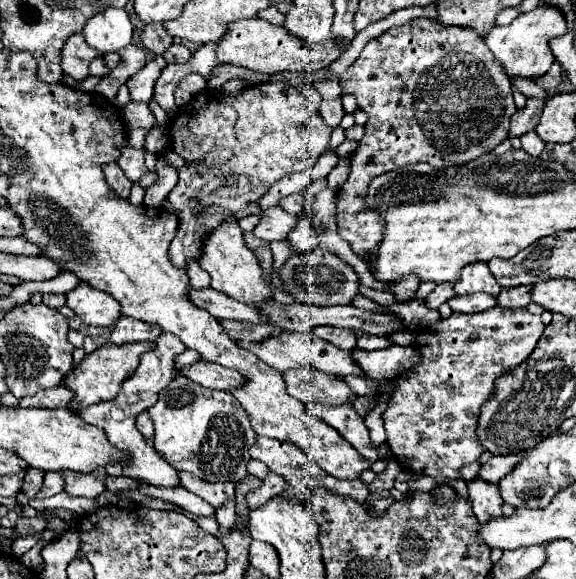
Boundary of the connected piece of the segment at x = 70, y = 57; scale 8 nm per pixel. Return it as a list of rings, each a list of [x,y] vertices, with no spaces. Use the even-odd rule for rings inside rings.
[[[72,34],[68,38],[68,42],[65,42],[61,54],[63,72],[66,72],[74,80],[88,78],[88,66],[90,66],[90,62],[100,56],[100,54],[96,54],[96,50],[92,50],[84,42],[82,34]]]

